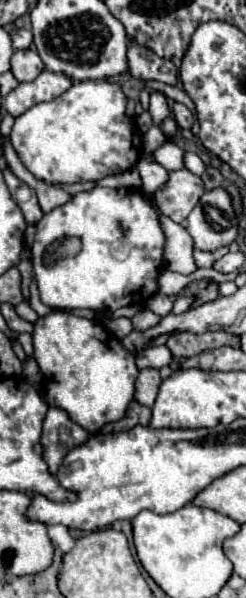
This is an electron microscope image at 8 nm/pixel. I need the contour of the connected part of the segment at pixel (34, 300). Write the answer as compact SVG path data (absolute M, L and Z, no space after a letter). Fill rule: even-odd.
M33 280L30 285L29 304L32 307L32 309L38 314L39 317L43 317L51 311L51 308L49 308L41 302L38 287L36 285L35 280Z

